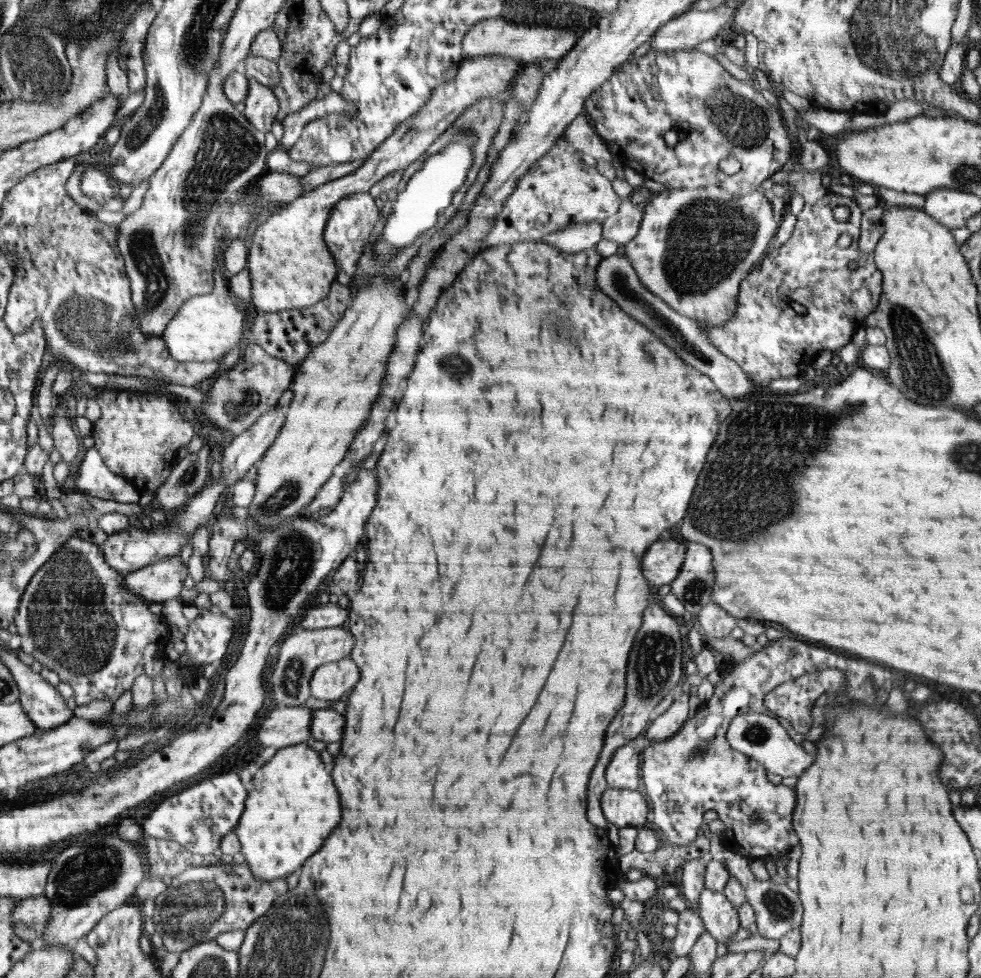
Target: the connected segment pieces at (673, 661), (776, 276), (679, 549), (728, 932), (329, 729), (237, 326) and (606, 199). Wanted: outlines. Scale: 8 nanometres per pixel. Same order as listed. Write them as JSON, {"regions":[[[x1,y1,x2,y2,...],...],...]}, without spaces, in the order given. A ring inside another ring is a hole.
{"regions":[[[656,603,649,604,644,609,642,624,636,638,634,638,634,646,632,646,632,652,628,658,628,700,608,728,604,748,600,752,600,758,592,770,590,784,588,784,587,817,588,822,594,826,602,828,608,824,603,815,601,798,608,788,605,772,612,754,626,743,632,743,632,740,639,734,645,733,648,729,650,714,656,705,668,694,671,694,672,690,679,684,679,680,686,676,686,670,682,666,684,646,682,645,682,636,678,631,680,623,681,620,675,618]],[[797,166,788,172,779,171,772,179,775,184,788,183,793,193,800,194,804,199,804,208,797,215,794,233,786,244,764,255,758,266,741,280,736,309,730,320,716,325,700,322,700,328,707,334,709,342,737,362,754,386,768,386,771,380,778,378,803,377,818,352,837,350,852,344,853,334,878,307,883,285,883,274,875,265,873,253,859,249,863,210,853,198,840,196,838,192,825,188,822,185,822,174,818,170,807,171],[838,206,850,209,847,221,836,221,833,210],[844,233,851,236,851,244,848,248,839,248,837,240],[852,261,858,262,858,267,854,270,848,269,847,265],[787,298,806,307,806,315,796,314,791,305,788,305]],[[658,540,642,560,642,572,652,586,670,584,680,572,687,545,683,540]],[[705,888,700,893,698,904,705,930,718,942,727,944,728,938,740,931,738,908,723,892]],[[334,709,312,710,311,736,322,742,339,742,346,729,346,716]],[[220,248,216,263,216,278,214,279,216,288,211,293,189,298,183,305,180,305,179,313,168,323,167,330,162,335,171,351,172,358,180,362,221,360,244,340,242,334,244,334,245,312,240,312,238,306,234,306,234,296,230,296,230,292,228,292,222,248]],[[562,135,554,148,520,178,518,188,508,198,503,213,495,216,494,229,488,234,482,250,523,241,541,241,548,234,564,230,568,225,603,222,616,214,624,200,617,196,608,178,580,159,581,154]]]}

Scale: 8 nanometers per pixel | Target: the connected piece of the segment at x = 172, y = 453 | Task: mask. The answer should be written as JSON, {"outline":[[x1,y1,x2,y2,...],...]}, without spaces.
{"outline":[[104,389,95,392,94,398,100,405,101,415,92,423,92,435,104,465,114,474,127,480,140,495,144,492,155,492,178,465,180,448,188,444,194,436,190,422,182,420,178,408,162,396,156,396,156,392]]}

